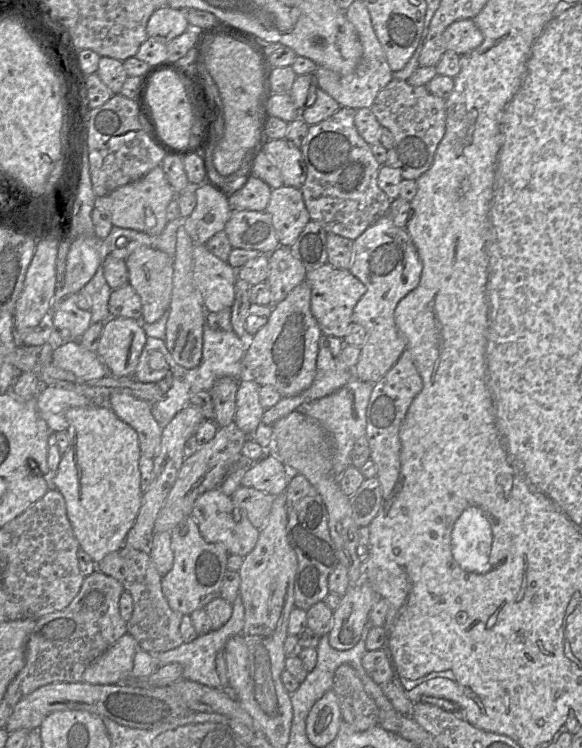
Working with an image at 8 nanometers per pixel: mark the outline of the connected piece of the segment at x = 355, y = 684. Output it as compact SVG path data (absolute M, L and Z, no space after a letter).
M345 663L336 669L332 690L338 698L342 720L356 731L363 732L379 724L380 709L351 665Z

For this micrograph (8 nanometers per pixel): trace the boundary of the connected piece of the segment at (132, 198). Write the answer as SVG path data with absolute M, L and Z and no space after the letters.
M158 165L140 179L120 186L107 195L96 197L95 207L109 212L113 226L156 236L161 234L168 222L166 208L175 196L161 165Z

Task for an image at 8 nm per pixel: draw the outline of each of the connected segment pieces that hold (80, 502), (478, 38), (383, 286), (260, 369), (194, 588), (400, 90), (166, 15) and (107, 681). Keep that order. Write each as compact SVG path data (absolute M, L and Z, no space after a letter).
M108 405L72 407L65 413L69 444L61 457L54 484L65 499L67 517L81 550L98 563L107 554L120 549L141 507L138 435Z
M462 19L449 25L443 34L445 47L458 55L464 55L483 42L483 34L472 19Z
M386 214L353 241L349 271L366 287L352 314L352 322L363 326L367 333L353 373L363 382L376 383L407 349L406 339L395 324L394 311L398 302L418 286L422 262L406 228L397 227Z
M306 280L271 309L267 323L246 344L242 359L245 377L260 386L272 386L281 397L295 396L312 384L316 375L319 339L322 335L311 312L311 289Z
M192 515L185 517L171 531L171 549L173 566L161 578L162 592L172 610L182 615L190 615L220 596L223 577L227 571L227 558L230 554L222 544L209 543L203 539Z
M393 78L376 96L370 110L377 121L394 137L393 147L387 150L385 165L400 170L406 180L417 180L432 165L437 147L445 134L446 101L429 92L426 86L413 86L406 80Z
M165 6L152 13L147 22L146 32L149 38L167 44L189 28L185 11Z
M124 634L85 669L82 681L100 685L127 684L137 649L132 635Z

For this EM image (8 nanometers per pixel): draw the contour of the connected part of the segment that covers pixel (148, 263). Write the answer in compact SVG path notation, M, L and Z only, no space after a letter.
M147 246L137 247L126 259L128 283L141 298L141 322L156 322L169 309L172 294L173 257Z

